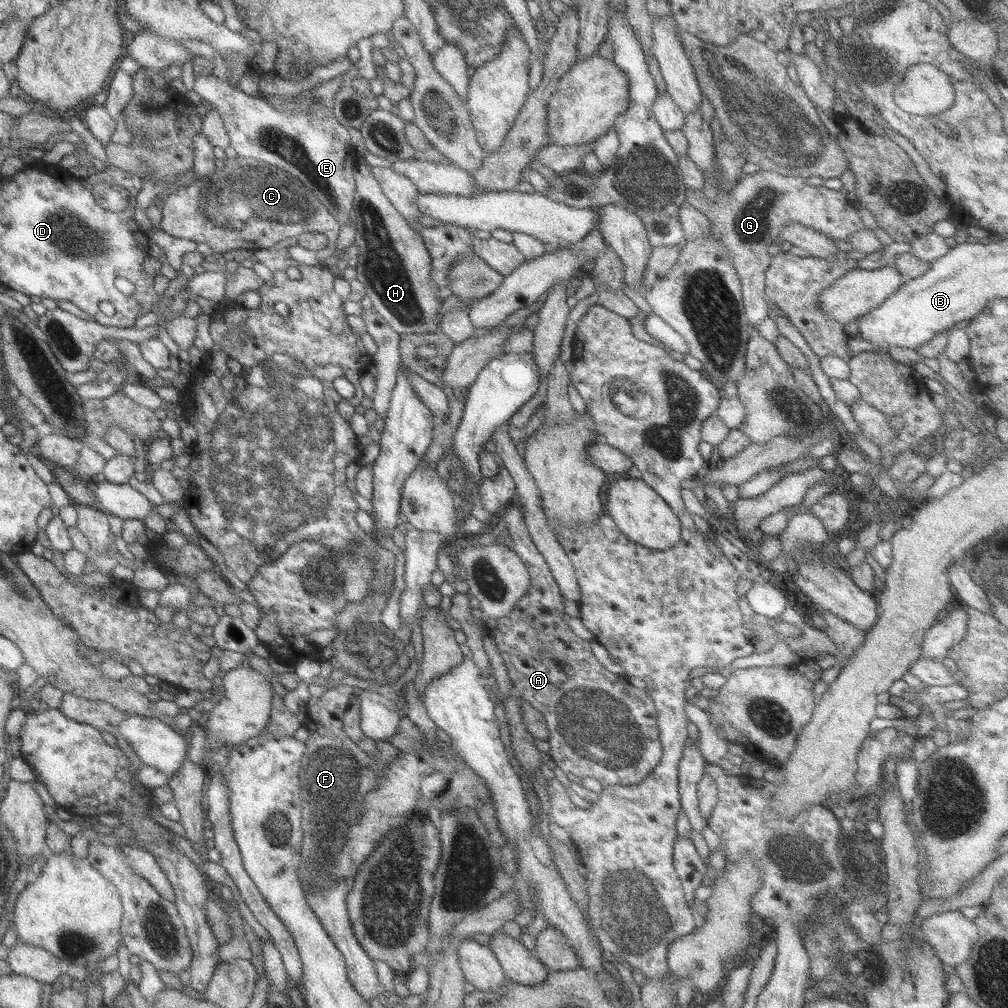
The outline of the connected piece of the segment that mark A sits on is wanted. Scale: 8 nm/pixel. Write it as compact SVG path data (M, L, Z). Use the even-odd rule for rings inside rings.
M517 506L504 509L497 517L505 521L504 532L511 536L512 551L526 566L530 585L507 616L490 618L483 622L484 632L493 639L515 694L542 714L548 732L547 761L565 775L572 774L579 779L593 778L602 788L639 784L657 766L661 757L656 712L650 696L645 689L630 685L625 677L607 671L592 655L589 642L577 637L563 621L563 604L558 586L547 563L533 546Z

